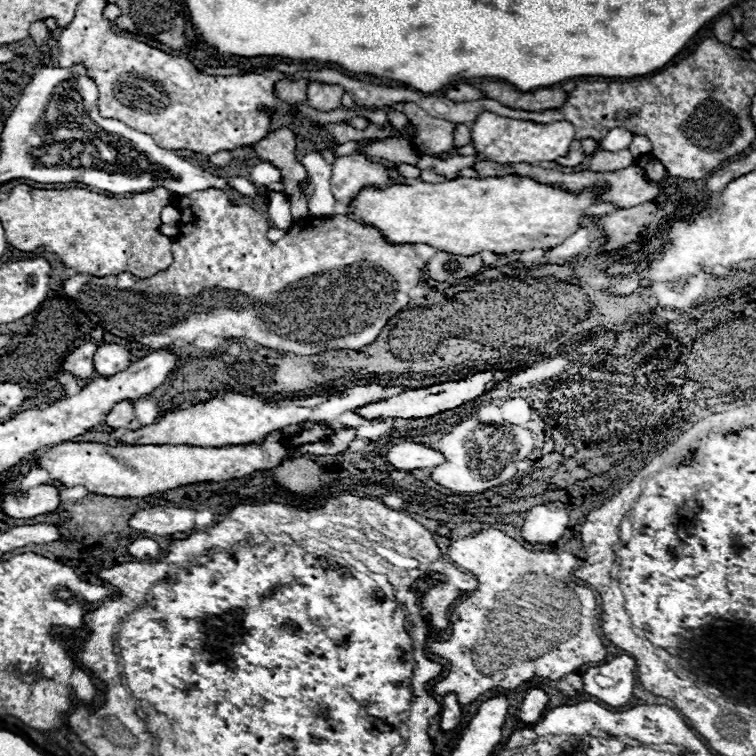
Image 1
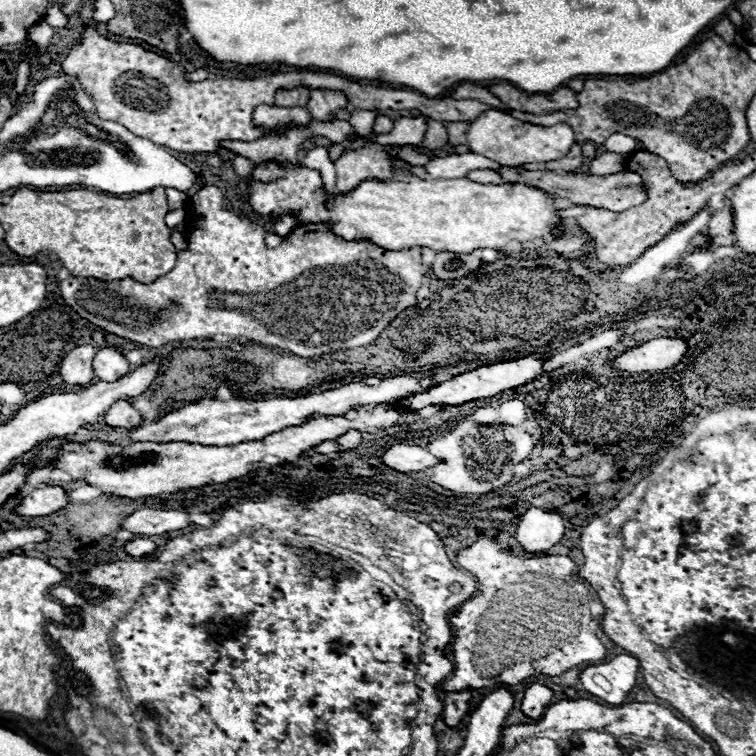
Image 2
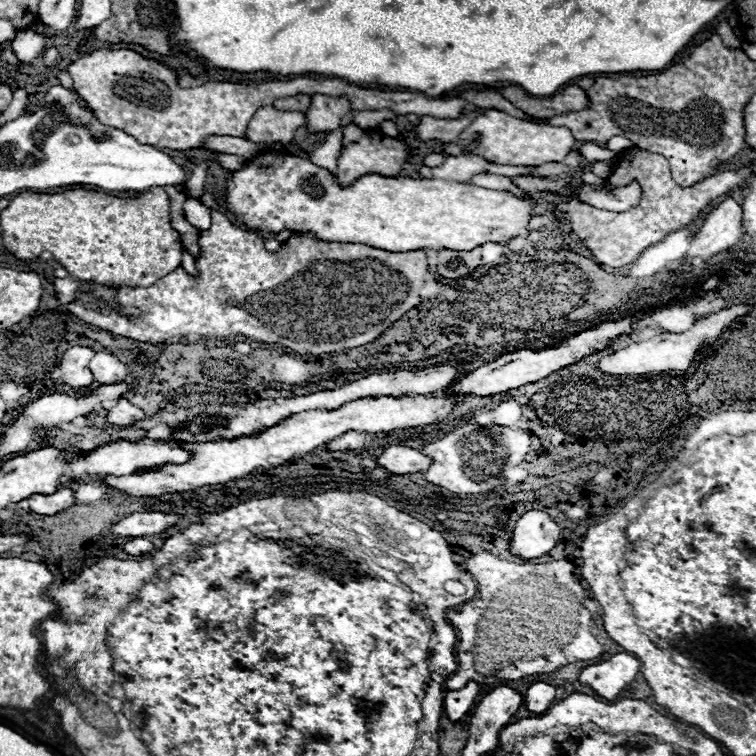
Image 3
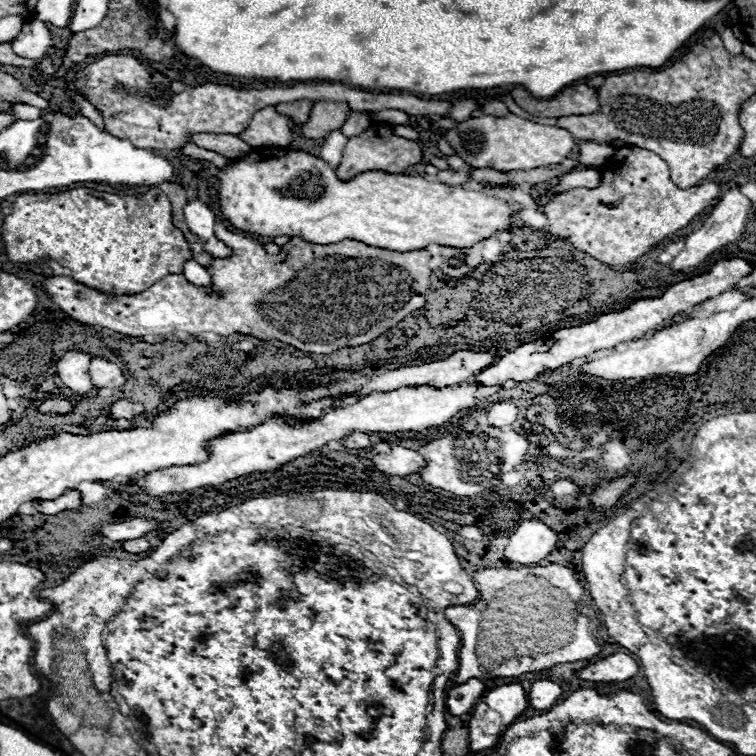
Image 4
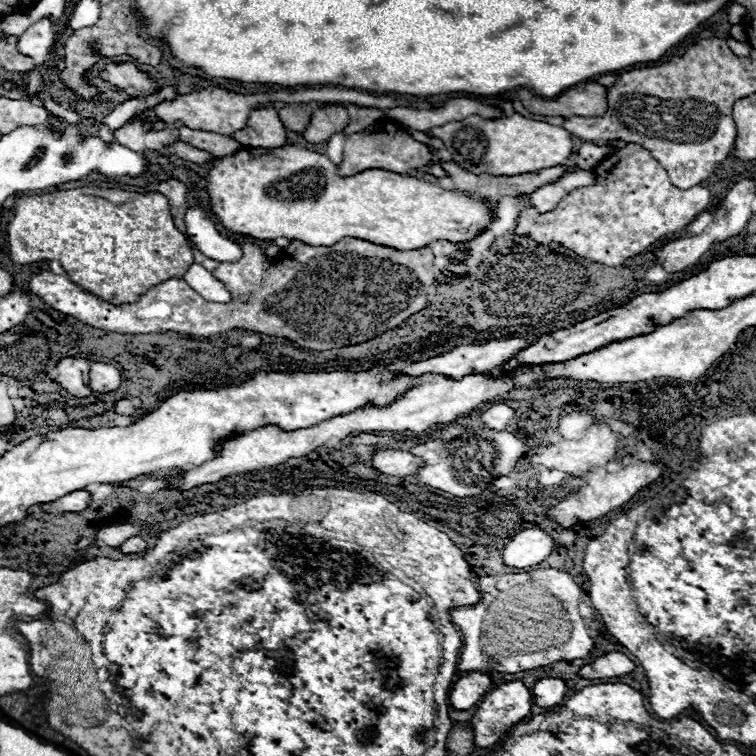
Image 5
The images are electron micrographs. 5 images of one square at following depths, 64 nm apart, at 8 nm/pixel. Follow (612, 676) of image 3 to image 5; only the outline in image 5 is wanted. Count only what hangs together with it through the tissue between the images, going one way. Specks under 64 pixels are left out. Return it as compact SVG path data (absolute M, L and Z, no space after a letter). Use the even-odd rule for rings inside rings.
M610 652L592 664L586 664L580 668L582 678L614 678L614 676L624 676L634 670L634 662L620 654L620 652Z

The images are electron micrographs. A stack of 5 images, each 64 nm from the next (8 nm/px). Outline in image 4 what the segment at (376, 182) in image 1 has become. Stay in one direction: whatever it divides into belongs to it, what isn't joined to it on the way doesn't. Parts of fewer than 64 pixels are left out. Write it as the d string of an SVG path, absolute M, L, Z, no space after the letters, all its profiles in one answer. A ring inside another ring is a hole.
M372 124L366 132L348 140L348 144L344 148L344 154L342 154L342 160L336 168L336 174L338 174L340 180L350 180L350 178L354 178L362 172L368 172L368 170L382 170L382 172L388 172L388 174L402 174L408 166L414 166L420 160L422 160L422 150L416 142L394 136L390 126L386 126L386 124Z

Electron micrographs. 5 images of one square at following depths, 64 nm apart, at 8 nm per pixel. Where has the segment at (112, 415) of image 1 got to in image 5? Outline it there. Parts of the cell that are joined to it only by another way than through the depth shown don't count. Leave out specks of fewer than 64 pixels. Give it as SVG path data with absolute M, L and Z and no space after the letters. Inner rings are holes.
M132 398L132 400L118 400L118 402L116 402L116 414L130 416L130 414L134 414L140 406L142 406L142 404L140 404L138 398Z

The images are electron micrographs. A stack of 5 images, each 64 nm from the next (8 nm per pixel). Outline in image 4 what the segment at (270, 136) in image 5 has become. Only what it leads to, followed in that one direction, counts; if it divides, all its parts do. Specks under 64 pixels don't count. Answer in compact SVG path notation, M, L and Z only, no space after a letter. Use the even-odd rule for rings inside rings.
M266 106L258 110L244 134L240 134L246 144L258 148L258 146L276 146L284 148L292 142L292 120L288 116L282 116L274 110L274 106Z

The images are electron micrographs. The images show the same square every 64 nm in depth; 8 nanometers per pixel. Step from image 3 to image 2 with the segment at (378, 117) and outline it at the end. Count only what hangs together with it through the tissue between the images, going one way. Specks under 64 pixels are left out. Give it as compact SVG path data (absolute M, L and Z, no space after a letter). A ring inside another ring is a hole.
M358 110L352 114L350 118L350 124L354 126L354 130L360 134L360 136L366 136L366 134L372 134L372 124L374 124L374 116L378 112L374 110Z

